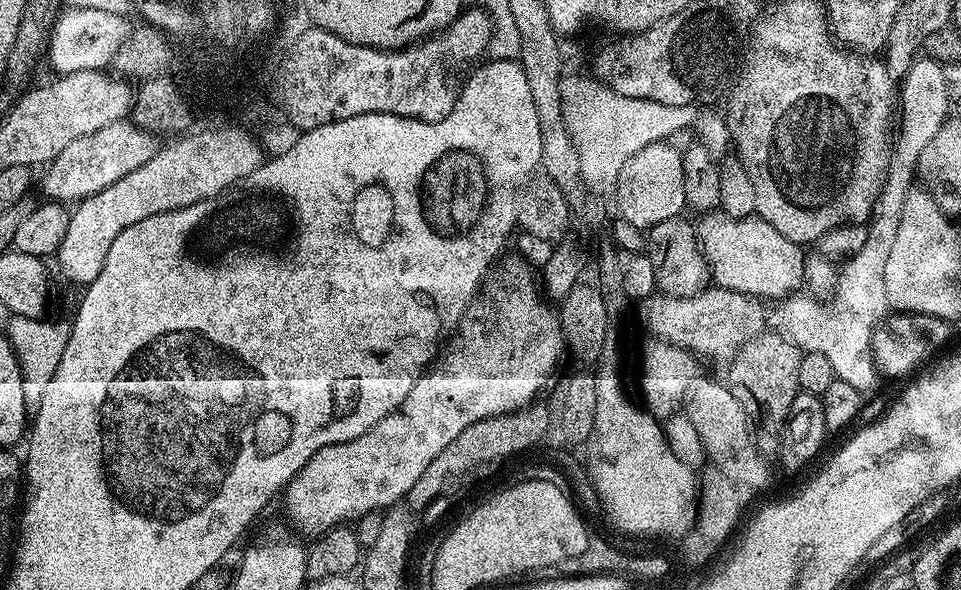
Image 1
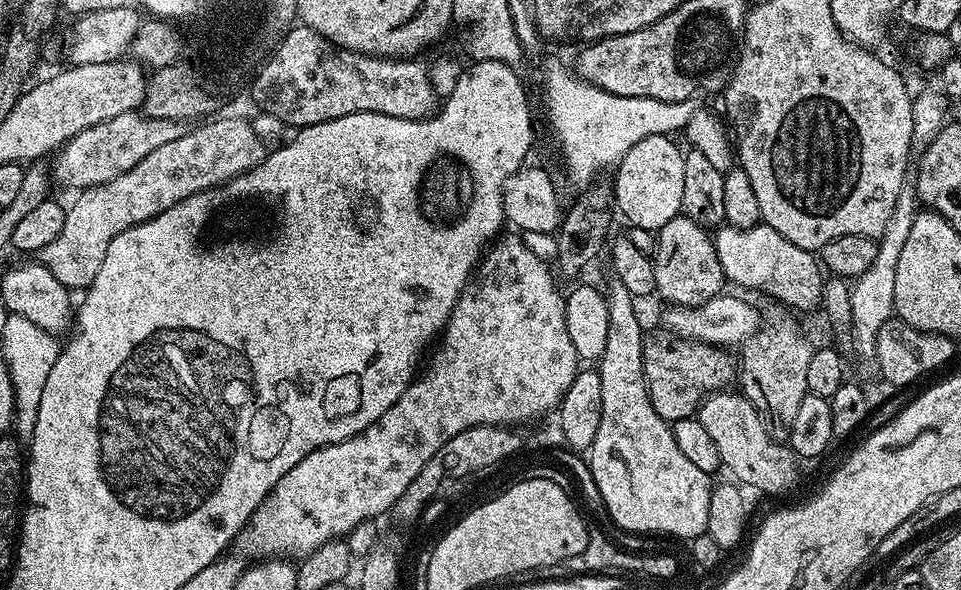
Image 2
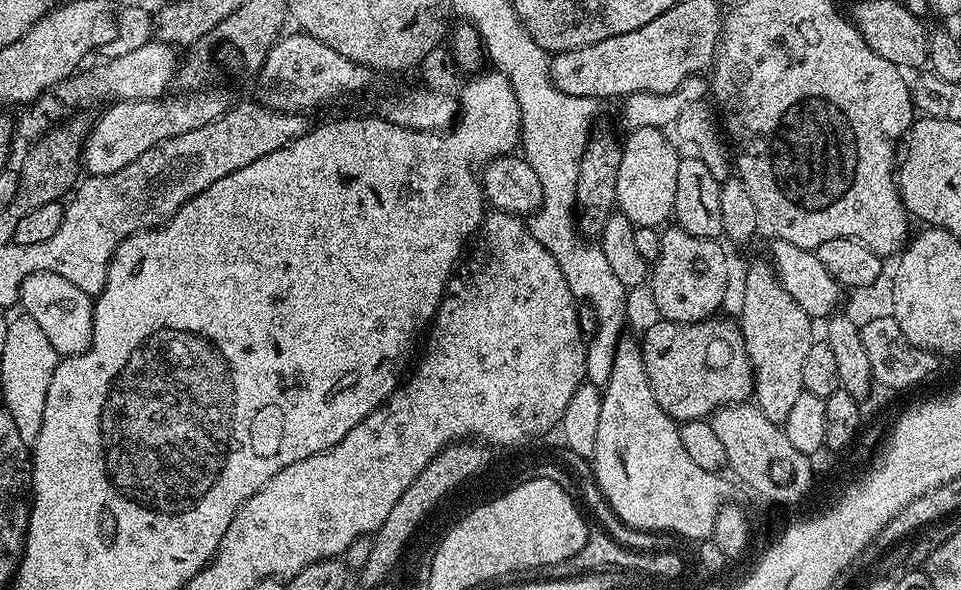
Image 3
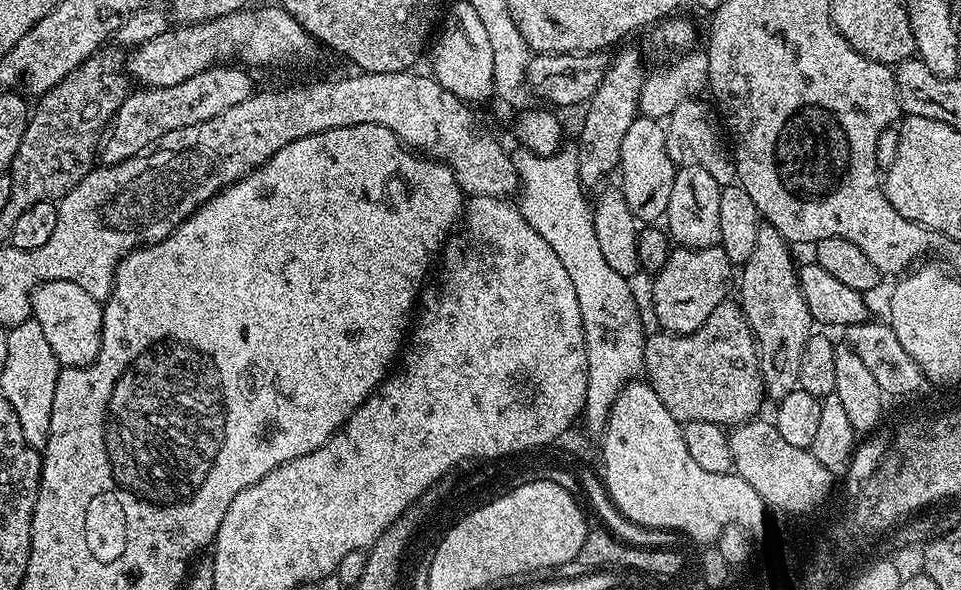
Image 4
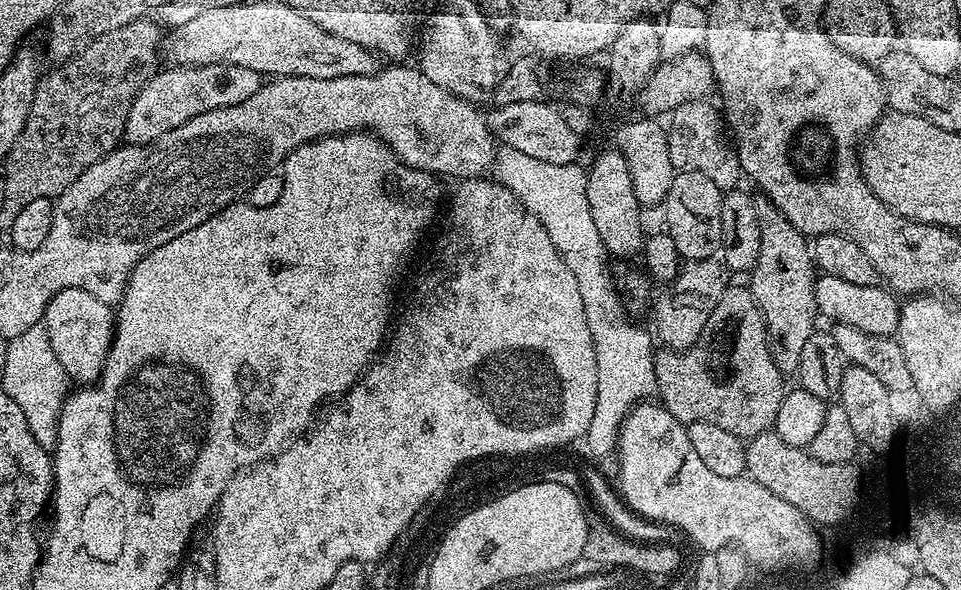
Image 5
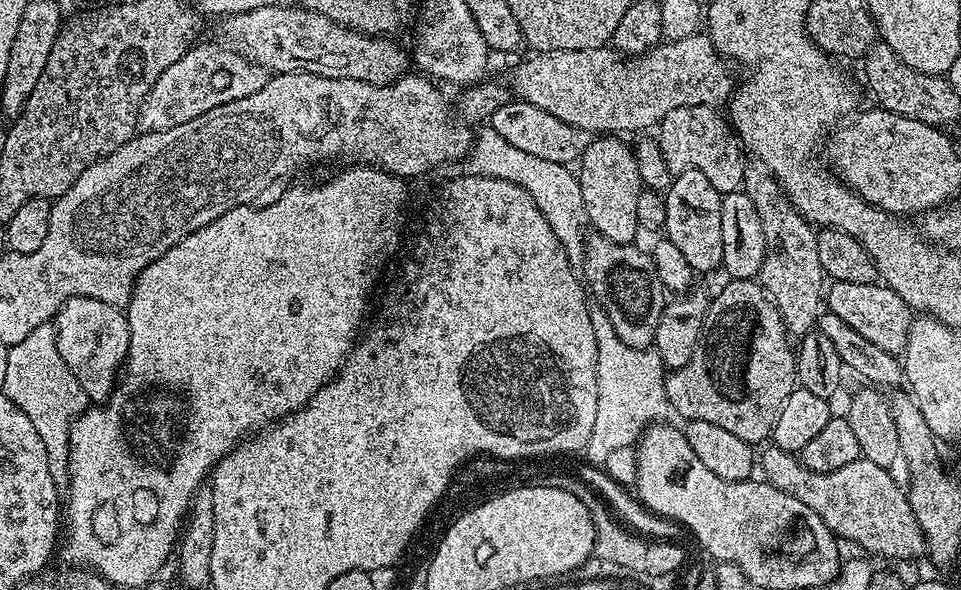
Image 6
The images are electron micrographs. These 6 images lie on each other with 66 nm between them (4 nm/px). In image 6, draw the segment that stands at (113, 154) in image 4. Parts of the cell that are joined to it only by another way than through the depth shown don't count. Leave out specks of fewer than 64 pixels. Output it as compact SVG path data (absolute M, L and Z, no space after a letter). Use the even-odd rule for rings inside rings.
M219 43L199 44L189 47L188 53L178 58L170 70L162 70L140 107L136 123L140 132L161 132L170 126L182 126L182 122L190 122L190 118L198 118L198 114L206 114L206 110L214 110L214 106L246 98L246 94L254 94L266 86L270 78L267 68L253 64Z

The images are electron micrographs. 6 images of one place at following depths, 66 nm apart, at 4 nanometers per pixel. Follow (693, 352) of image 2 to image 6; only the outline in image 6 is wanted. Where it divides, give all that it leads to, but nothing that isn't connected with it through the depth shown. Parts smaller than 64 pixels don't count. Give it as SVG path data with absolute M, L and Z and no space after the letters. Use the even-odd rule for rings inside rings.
M729 279L727 283L716 297L711 297L701 336L689 362L667 373L666 398L669 409L677 412L681 421L710 422L742 438L742 442L760 446L771 437L774 422L778 422L778 414L782 414L786 398L790 398L792 389L797 387L796 354L788 331L784 329L783 318L759 283L756 280L734 279Z

